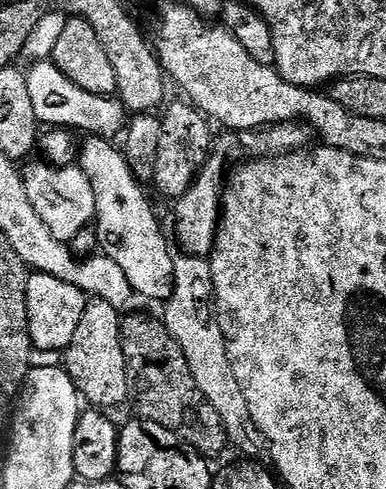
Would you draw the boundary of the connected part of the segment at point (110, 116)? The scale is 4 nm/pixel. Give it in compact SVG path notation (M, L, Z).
M37 61L27 71L28 87L30 88L30 101L34 104L34 114L45 127L67 127L88 130L91 135L115 139L116 133L123 131L126 126L126 114L118 108L117 103L111 97L91 94L86 92L74 80L56 67L56 63Z

